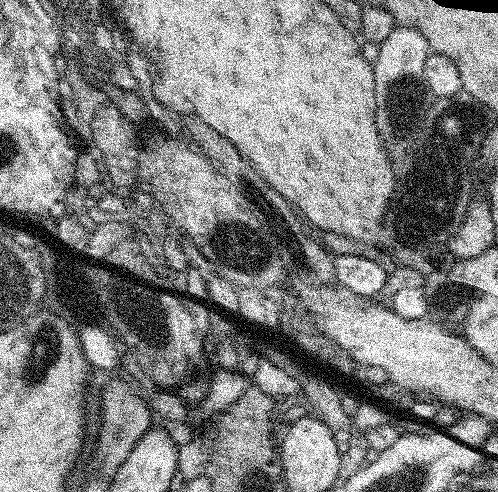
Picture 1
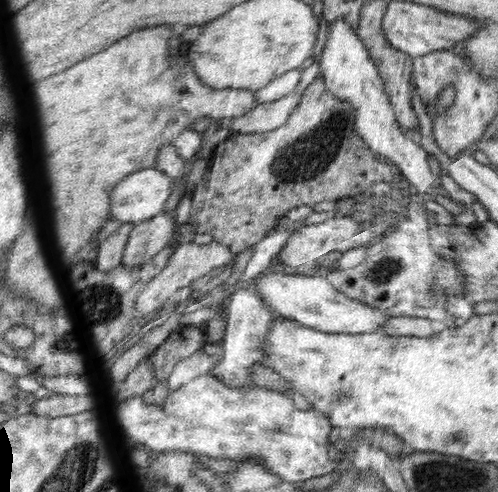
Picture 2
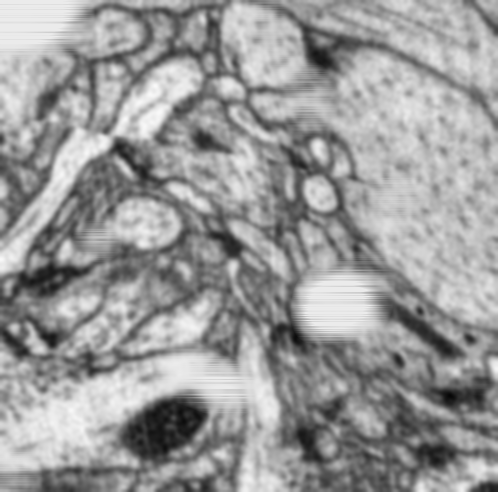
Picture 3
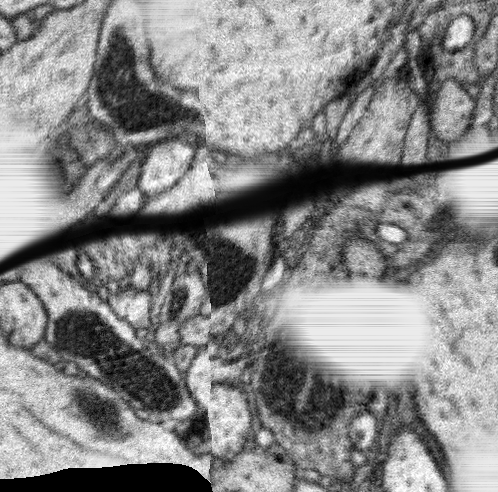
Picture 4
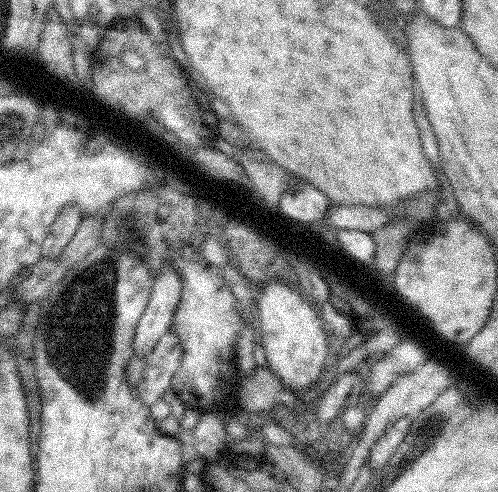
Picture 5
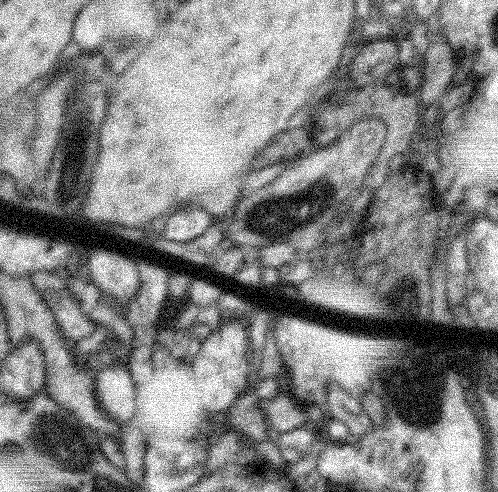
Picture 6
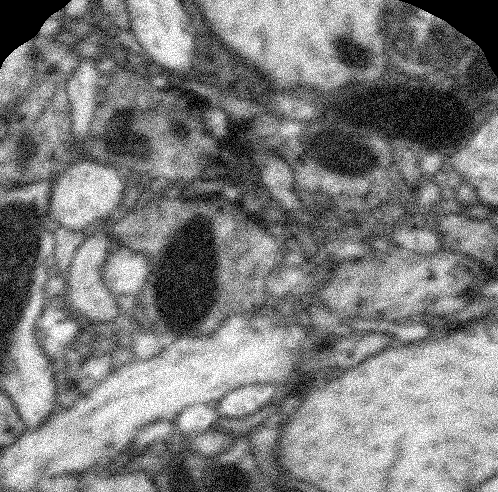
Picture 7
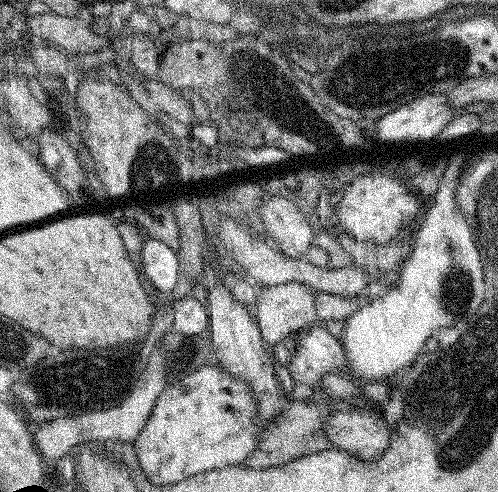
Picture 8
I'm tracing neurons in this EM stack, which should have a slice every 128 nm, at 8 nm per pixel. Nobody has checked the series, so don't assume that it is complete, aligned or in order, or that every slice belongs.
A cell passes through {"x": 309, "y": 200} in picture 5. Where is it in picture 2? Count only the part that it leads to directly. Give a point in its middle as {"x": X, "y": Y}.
{"x": 141, "y": 197}

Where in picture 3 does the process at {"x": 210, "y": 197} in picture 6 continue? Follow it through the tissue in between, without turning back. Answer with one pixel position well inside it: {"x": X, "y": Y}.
{"x": 337, "y": 231}

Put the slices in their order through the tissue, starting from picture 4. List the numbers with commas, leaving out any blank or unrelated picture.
4, 7, 1, 8, 6, 5, 3, 2

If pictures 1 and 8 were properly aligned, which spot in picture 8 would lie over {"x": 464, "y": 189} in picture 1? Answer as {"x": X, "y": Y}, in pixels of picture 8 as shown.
{"x": 89, "y": 408}

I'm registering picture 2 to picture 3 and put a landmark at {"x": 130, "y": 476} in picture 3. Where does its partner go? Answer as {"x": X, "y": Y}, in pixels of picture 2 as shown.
{"x": 391, "y": 455}

